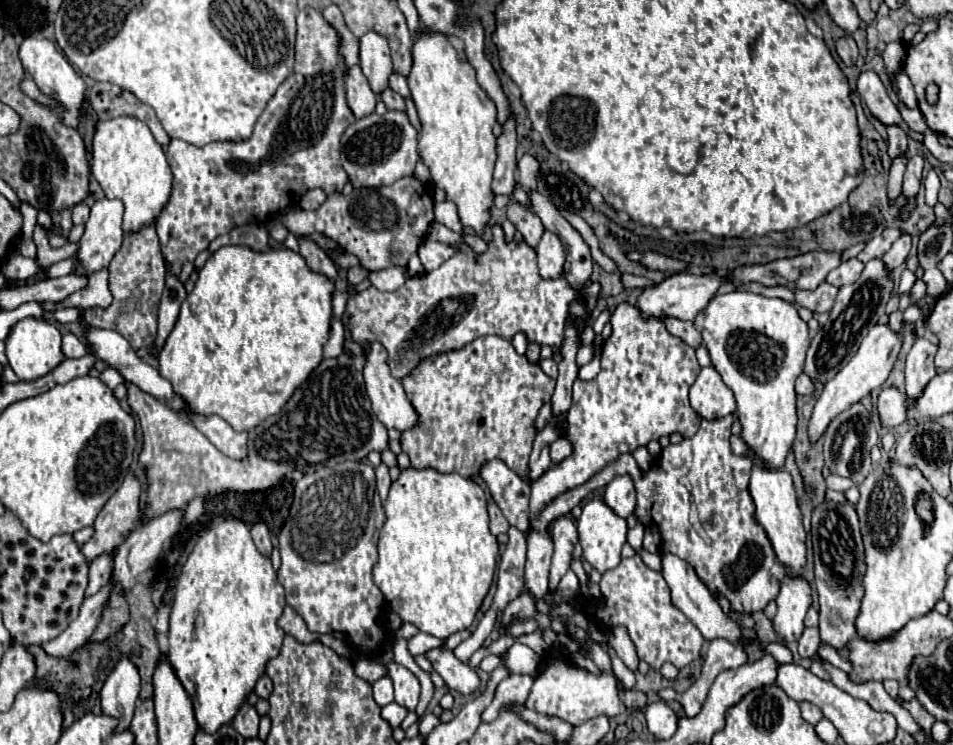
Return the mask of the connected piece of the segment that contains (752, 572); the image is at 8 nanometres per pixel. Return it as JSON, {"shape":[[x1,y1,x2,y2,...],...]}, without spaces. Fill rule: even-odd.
{"shape":[[728,415,724,419,714,421,714,425,710,421,702,421,698,433,692,439,684,439,680,445,668,445,662,449,660,457,652,463,652,467,648,471,642,471,638,467,638,463,634,461,634,457,630,453,620,455,618,459,614,459,612,463,608,463,602,471,598,471,596,475,592,475,586,483,568,489,566,493,558,495,556,499,552,499,550,505,546,505,532,521,532,531,528,535,528,561,526,561,526,591,524,595,520,595,518,599,514,599,502,613,502,633,504,633,504,619,512,619,512,615,528,615,534,617,536,611,536,603,532,597,542,599,544,593,548,591,548,573,550,573,550,559,552,559,552,551,554,551,554,543,550,539,548,533,548,525,550,521,566,515,572,511,572,507,580,505,580,501,596,491,606,487,614,477,618,475,630,475,638,493,638,503,636,503,636,511,634,515,638,517,638,521,642,525,650,525,652,521,656,523,662,543,660,543,660,553,674,553,680,559,688,561,696,575,702,579,702,583,708,587,708,591,718,597,726,597,730,601,730,609,734,613,754,613,754,611,762,611,770,601,776,599,778,589,780,589,780,581,784,577,796,577,796,573,792,573,786,565,776,561,776,553,770,545,770,539,766,537,766,531,758,525,756,515,754,515,754,505,752,505,752,497,748,491,748,481,750,481,750,471,752,471,752,459,748,459,748,455,734,455,730,449,730,427,732,421,736,419,736,415],[690,511,696,511,702,527,704,527,704,537,700,537,696,533,696,529,690,525,688,517]]}

